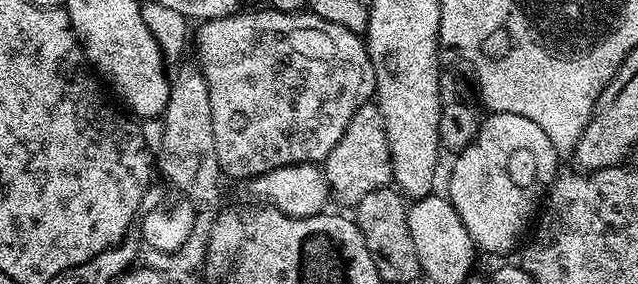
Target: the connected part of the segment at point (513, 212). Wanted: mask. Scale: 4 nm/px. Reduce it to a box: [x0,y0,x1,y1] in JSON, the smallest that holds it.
[448,111,560,255]

